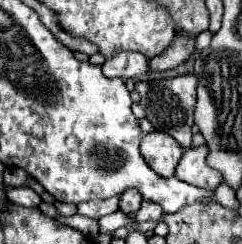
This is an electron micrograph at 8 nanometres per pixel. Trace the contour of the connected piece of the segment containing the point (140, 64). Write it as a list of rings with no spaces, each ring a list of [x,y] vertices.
[[[117,53],[109,57],[101,69],[107,77],[137,79],[149,71],[149,59],[141,53]]]

